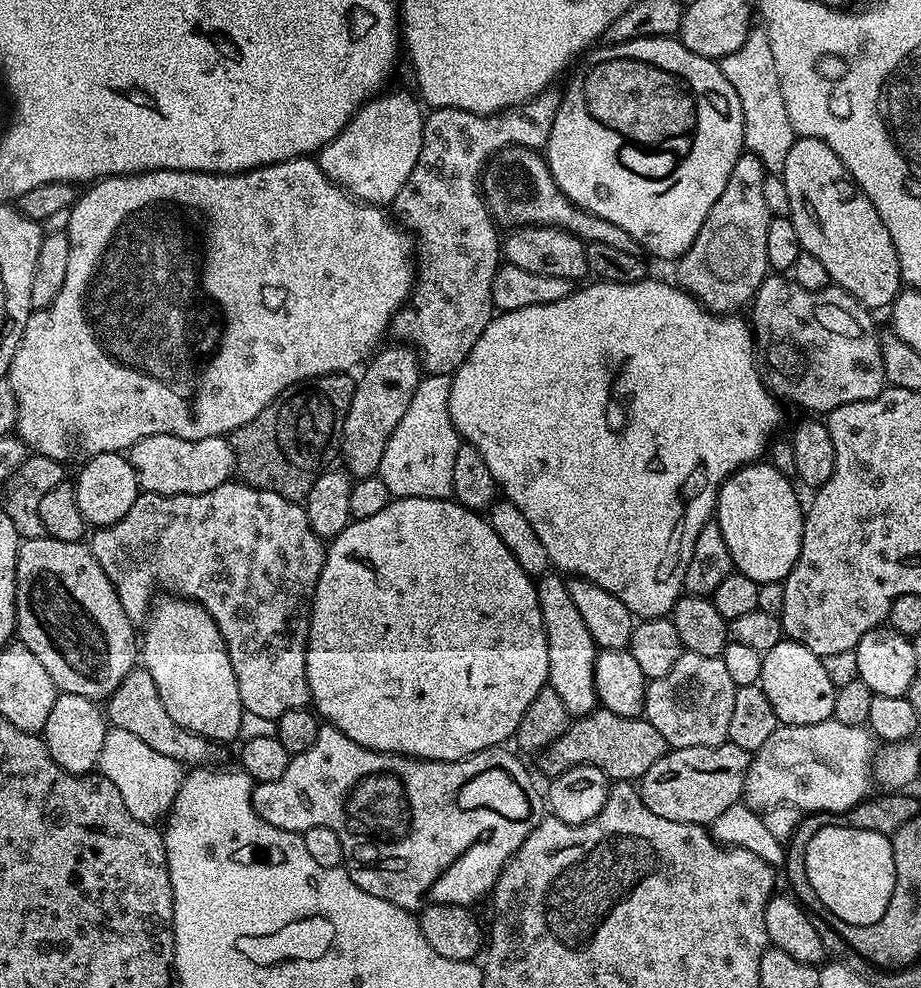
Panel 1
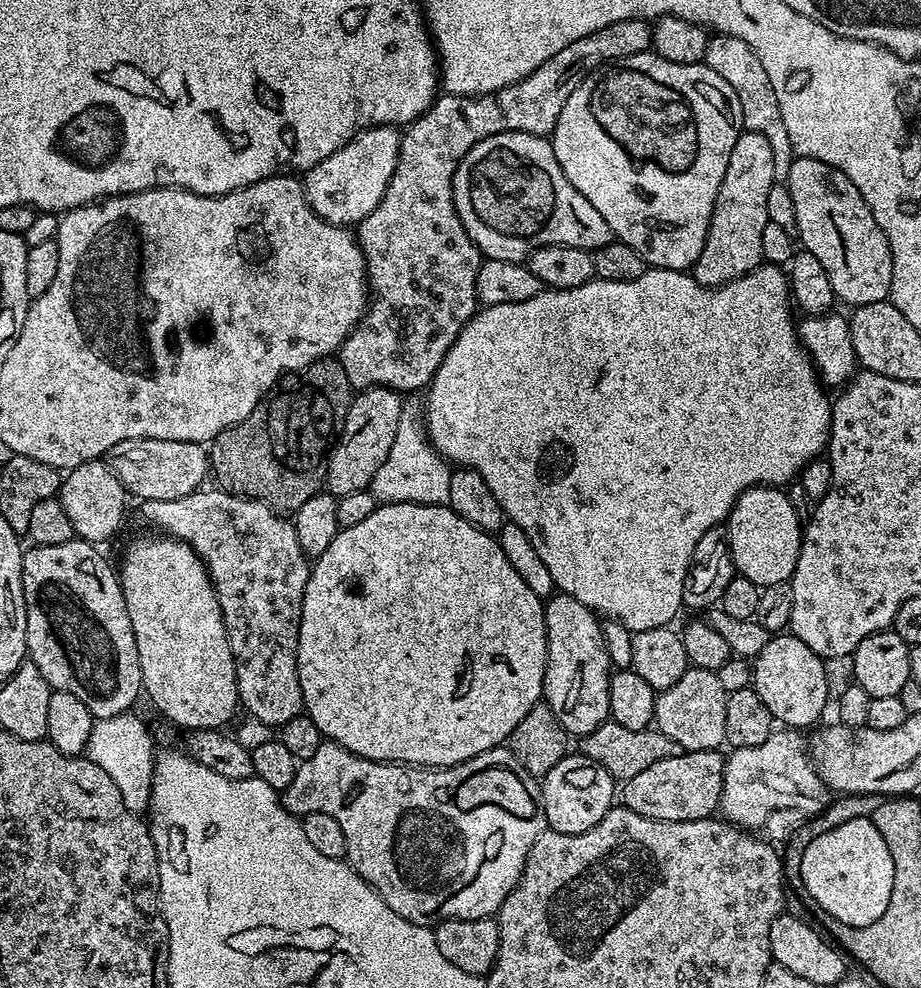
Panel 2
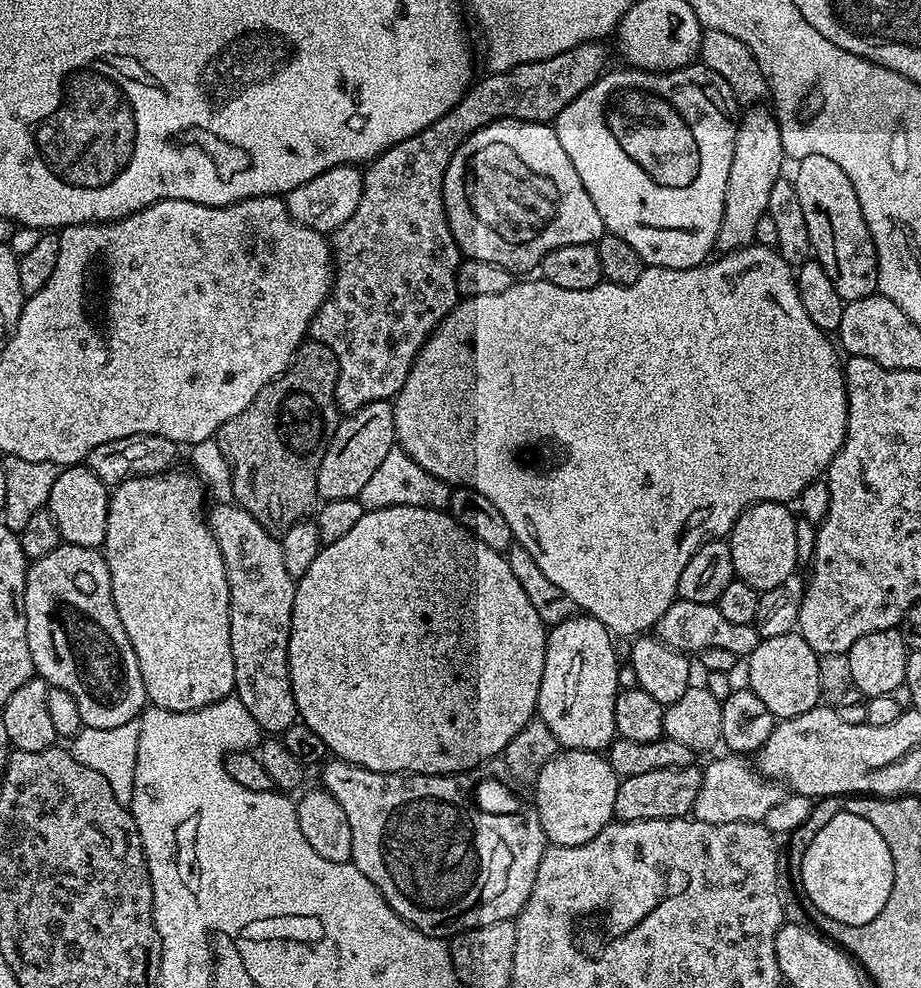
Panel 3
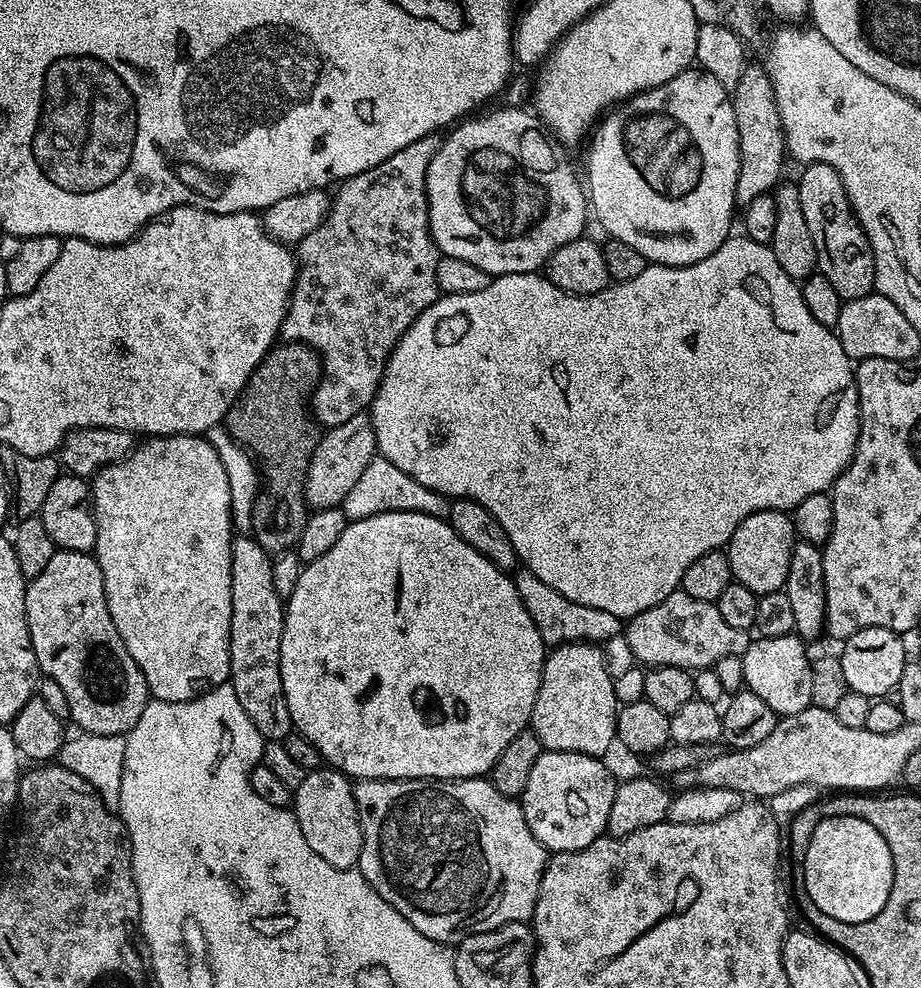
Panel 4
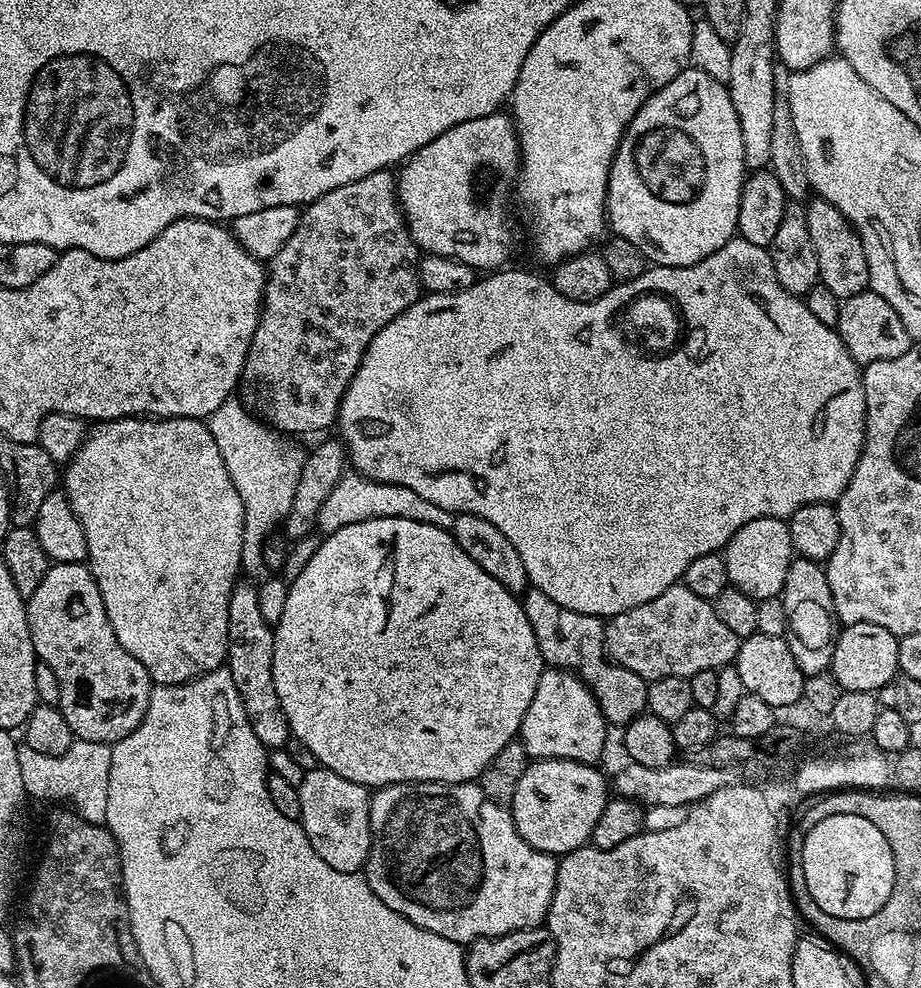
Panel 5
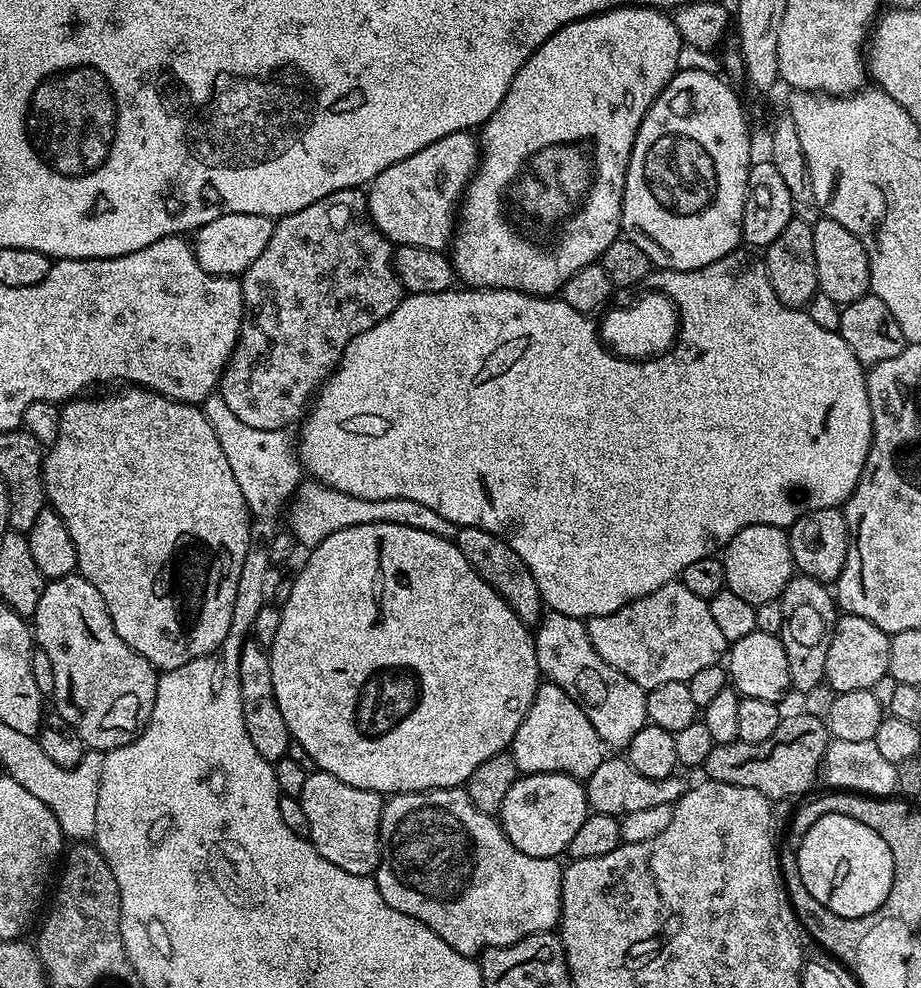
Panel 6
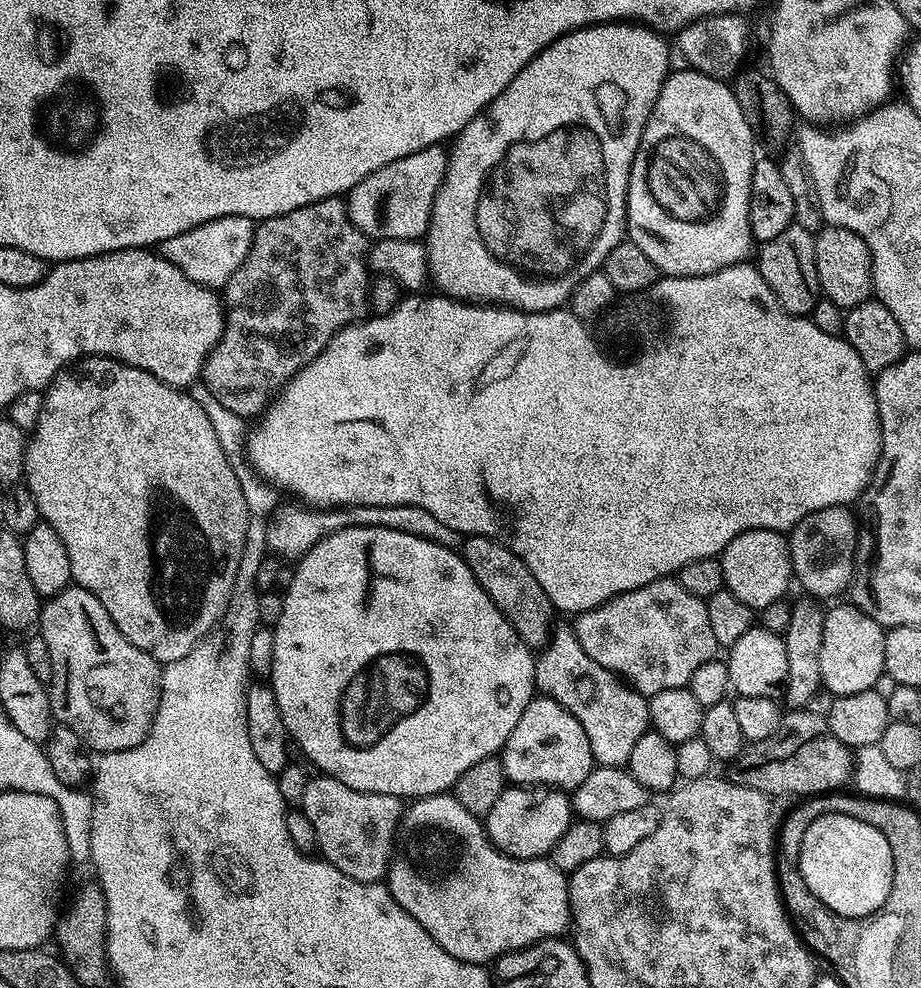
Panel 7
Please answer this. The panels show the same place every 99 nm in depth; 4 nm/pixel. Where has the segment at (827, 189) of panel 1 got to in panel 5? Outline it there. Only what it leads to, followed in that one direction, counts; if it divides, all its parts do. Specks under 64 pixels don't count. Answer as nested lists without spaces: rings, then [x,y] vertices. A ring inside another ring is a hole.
[[[812,198],[806,204],[806,226],[810,226],[810,242],[814,242],[814,254],[818,254],[818,270],[820,271],[819,283],[830,290],[843,302],[859,292],[869,291],[868,267],[866,266],[866,250],[862,246],[862,238],[852,229],[852,224],[830,202],[819,198]]]

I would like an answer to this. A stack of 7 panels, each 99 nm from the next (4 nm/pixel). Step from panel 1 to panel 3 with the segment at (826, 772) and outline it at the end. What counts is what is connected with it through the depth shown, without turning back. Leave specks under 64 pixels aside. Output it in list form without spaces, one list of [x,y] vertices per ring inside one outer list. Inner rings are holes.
[[[724,754],[721,760],[712,760],[703,765],[704,778],[698,790],[698,798],[694,798],[691,815],[702,822],[711,824],[725,824],[726,822],[762,822],[766,813],[778,802],[782,802],[786,795],[783,783],[769,780],[761,774],[751,763],[748,764],[743,755]]]

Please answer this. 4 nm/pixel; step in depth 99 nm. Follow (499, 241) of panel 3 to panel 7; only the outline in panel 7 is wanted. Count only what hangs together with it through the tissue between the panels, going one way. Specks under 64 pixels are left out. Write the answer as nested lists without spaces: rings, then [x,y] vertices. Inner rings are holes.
[[[439,144],[418,150],[418,154],[398,158],[398,162],[390,162],[362,178],[358,186],[346,193],[348,216],[359,232],[373,241],[386,238],[420,240],[427,233],[434,198],[447,169],[448,154]]]

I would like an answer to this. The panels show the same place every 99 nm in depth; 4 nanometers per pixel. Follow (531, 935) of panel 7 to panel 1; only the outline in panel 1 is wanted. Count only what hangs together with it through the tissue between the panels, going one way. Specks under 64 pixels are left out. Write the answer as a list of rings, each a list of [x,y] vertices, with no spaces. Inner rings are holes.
[[[321,723],[318,738],[314,738],[314,746],[310,746],[310,750],[302,750],[302,754],[291,757],[282,778],[253,787],[252,805],[262,819],[270,822],[270,826],[278,826],[278,830],[303,834],[314,826],[330,826],[330,830],[338,834],[338,842],[342,842],[348,876],[366,894],[386,898],[386,902],[394,902],[394,906],[405,908],[407,912],[413,914],[419,913],[430,904],[472,906],[475,900],[480,900],[483,896],[485,899],[496,887],[496,879],[499,878],[505,864],[512,859],[512,855],[522,846],[522,842],[526,842],[528,835],[539,826],[546,815],[546,800],[541,789],[540,792],[536,789],[527,766],[519,760],[521,757],[515,751],[507,752],[506,749],[504,746],[487,748],[461,760],[418,760],[411,756],[398,756],[395,752],[375,752],[366,746],[358,746],[354,738],[346,738],[346,734],[342,734],[342,730],[338,730],[333,724]]]

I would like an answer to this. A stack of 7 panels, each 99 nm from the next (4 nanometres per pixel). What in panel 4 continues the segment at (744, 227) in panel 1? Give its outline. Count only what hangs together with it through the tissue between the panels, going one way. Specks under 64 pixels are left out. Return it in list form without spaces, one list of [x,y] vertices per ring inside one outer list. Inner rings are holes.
[[[745,67],[738,86],[731,89],[734,118],[738,122],[738,146],[740,165],[738,166],[737,205],[754,202],[754,198],[767,195],[781,183],[786,161],[784,146],[784,127],[778,110],[772,80],[763,67]]]

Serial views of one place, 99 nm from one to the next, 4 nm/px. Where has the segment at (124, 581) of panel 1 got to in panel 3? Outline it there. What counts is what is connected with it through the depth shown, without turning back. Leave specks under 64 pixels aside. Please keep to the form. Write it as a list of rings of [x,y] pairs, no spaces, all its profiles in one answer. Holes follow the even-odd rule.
[[[217,503],[213,512],[207,513],[211,528],[222,550],[222,562],[226,566],[226,582],[230,590],[230,646],[234,654],[234,695],[250,710],[250,718],[258,722],[261,733],[283,734],[291,724],[297,723],[294,690],[290,682],[288,647],[290,646],[290,622],[294,610],[294,594],[297,581],[286,570],[282,558],[282,546],[273,533],[268,532],[246,509],[235,503]]]

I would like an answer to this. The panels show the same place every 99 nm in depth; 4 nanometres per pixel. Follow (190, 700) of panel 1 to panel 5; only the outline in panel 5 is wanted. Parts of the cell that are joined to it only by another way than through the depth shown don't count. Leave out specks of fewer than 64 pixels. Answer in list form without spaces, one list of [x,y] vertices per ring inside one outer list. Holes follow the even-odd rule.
[[[127,416],[117,420],[102,420],[96,428],[87,433],[82,445],[62,472],[62,490],[68,495],[74,514],[78,514],[78,522],[82,522],[82,534],[86,534],[86,550],[88,569],[92,572],[94,582],[98,582],[98,594],[102,594],[102,606],[106,606],[106,618],[110,618],[110,626],[114,626],[114,634],[118,634],[118,642],[142,666],[146,666],[148,676],[153,685],[184,684],[205,672],[213,672],[225,663],[228,655],[228,611],[230,610],[230,594],[238,583],[236,575],[242,572],[242,538],[244,537],[244,503],[238,498],[238,490],[234,490],[234,482],[230,482],[230,470],[226,470],[226,462],[222,462],[222,454],[218,454],[218,445],[214,443],[214,434],[210,434],[204,420],[194,418],[141,418]]]

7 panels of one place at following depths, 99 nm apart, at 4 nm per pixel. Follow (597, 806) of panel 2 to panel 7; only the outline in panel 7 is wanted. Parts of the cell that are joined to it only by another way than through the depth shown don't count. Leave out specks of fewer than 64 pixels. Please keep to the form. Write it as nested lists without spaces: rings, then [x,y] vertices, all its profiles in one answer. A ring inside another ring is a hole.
[[[508,786],[502,798],[498,798],[488,815],[483,817],[482,823],[488,840],[498,851],[519,860],[538,860],[551,853],[573,819],[569,797],[563,791],[543,786],[531,790],[524,786]]]

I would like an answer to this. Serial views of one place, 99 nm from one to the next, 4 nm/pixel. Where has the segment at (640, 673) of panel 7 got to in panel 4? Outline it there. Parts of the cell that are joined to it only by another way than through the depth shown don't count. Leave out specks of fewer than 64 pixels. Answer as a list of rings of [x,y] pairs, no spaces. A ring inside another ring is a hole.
[[[683,590],[668,595],[658,606],[642,610],[626,624],[628,648],[637,665],[648,668],[678,666],[689,670],[711,668],[722,658],[743,656],[750,643],[750,633],[737,630],[718,614],[718,606],[702,602],[702,598],[690,598]]]

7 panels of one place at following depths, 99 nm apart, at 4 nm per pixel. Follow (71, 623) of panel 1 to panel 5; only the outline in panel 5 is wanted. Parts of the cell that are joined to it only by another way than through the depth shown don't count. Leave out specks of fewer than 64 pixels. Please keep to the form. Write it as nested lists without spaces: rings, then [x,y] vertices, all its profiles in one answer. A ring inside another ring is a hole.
[[[87,563],[52,564],[46,570],[46,578],[34,594],[27,597],[28,625],[39,663],[50,666],[58,677],[60,687],[59,710],[70,722],[73,737],[86,742],[116,744],[130,734],[142,722],[148,709],[150,694],[154,687],[146,666],[130,654],[118,642],[110,618],[106,618],[106,606],[102,606],[102,594],[98,594],[98,582],[94,582]]]

